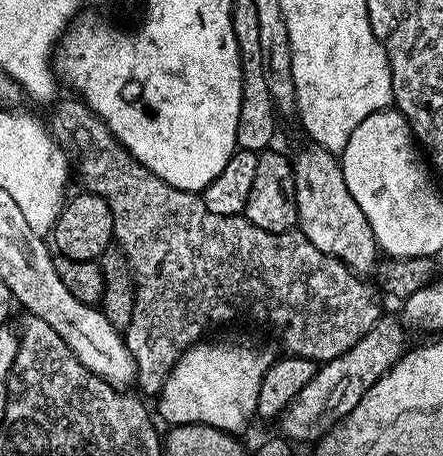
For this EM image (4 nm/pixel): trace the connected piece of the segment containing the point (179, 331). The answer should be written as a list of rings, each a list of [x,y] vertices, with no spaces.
[[[69,96],[66,102],[59,103],[47,125],[62,150],[72,152],[77,146],[76,177],[77,174],[81,177],[85,185],[82,187],[88,193],[107,200],[111,208],[113,236],[127,256],[137,288],[135,312],[123,337],[134,360],[135,386],[142,390],[142,395],[160,395],[182,352],[202,341],[203,336],[208,335],[205,333],[220,322],[233,322],[236,318],[270,322],[281,333],[281,342],[290,355],[322,364],[347,352],[383,315],[378,291],[374,287],[373,291],[364,277],[354,274],[335,256],[319,252],[300,229],[276,234],[255,228],[255,224],[243,216],[215,216],[207,208],[204,197],[159,180],[155,172],[139,164],[139,160],[119,144],[102,118],[76,97]]]

